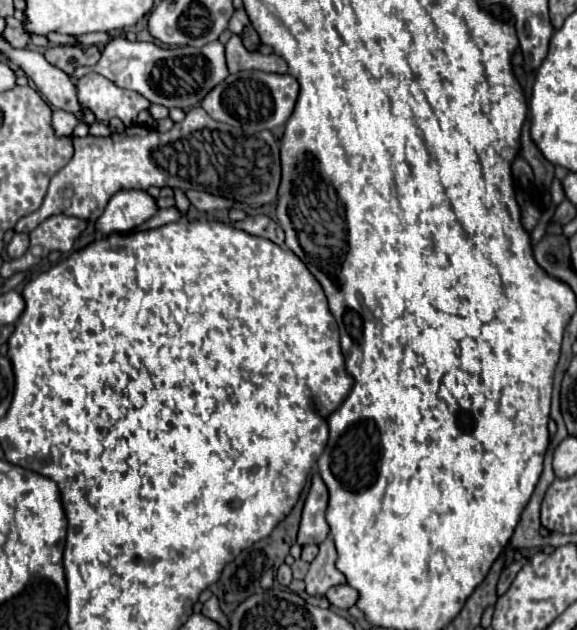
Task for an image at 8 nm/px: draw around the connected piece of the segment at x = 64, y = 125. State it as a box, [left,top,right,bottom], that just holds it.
[52,109,78,137]

